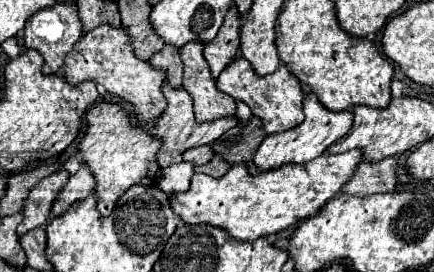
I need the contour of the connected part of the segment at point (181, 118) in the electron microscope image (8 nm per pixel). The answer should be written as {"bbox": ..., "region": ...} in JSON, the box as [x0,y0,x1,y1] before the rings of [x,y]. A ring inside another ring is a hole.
{"bbox":[152,82,238,168],"region":[[[164,82],[162,86],[164,90],[164,96],[168,100],[166,104],[166,110],[162,112],[156,128],[152,130],[152,134],[160,140],[164,140],[164,146],[162,150],[158,152],[158,164],[162,168],[170,166],[170,164],[178,164],[182,162],[182,152],[188,150],[188,148],[194,148],[194,146],[202,146],[202,144],[212,144],[214,140],[218,140],[226,130],[234,128],[238,124],[238,116],[234,118],[218,118],[214,122],[204,122],[204,124],[198,124],[194,120],[194,100],[190,98],[190,94],[182,88],[174,88],[170,86],[170,82]]]}

